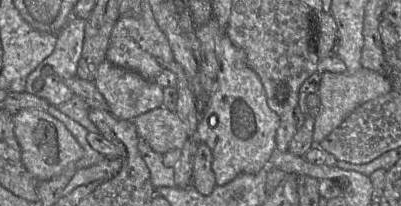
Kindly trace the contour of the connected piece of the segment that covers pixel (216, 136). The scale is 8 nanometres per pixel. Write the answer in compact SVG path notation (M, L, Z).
M213 17L207 24L211 22L217 24L214 37L215 54L219 61L217 86L199 117L194 139L199 143L205 143L211 149L216 184L222 186L240 174L254 174L269 165L269 158L276 149L276 132L280 118L269 108L263 84L257 73L248 65L245 54L231 42L225 28L222 28Z

